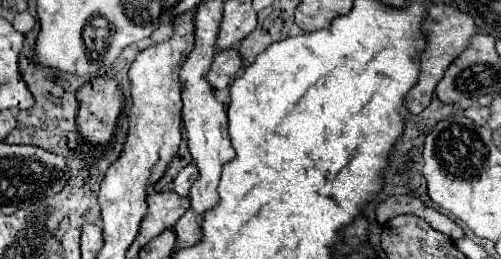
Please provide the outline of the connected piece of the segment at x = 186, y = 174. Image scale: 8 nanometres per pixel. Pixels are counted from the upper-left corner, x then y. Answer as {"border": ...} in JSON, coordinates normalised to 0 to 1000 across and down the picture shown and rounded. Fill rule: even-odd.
{"border":[[[375,629],[375,637],[363,645],[359,668],[351,676],[351,691],[347,691],[347,737],[351,737],[355,753],[371,761],[375,737],[379,737],[379,722],[383,722],[383,707],[387,707],[391,691],[395,691],[395,645],[391,645],[387,629]]]}

